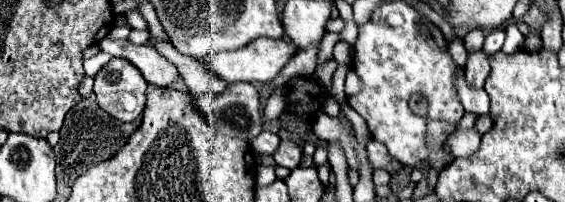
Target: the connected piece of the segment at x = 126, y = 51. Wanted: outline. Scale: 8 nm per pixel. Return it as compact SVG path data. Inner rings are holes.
M103 38L99 42L101 50L117 56L117 58L125 58L129 60L135 68L139 68L139 72L143 74L143 78L159 88L173 88L175 80L179 78L177 68L163 58L151 44L143 44L143 46L135 46L129 40L113 40L113 38Z

